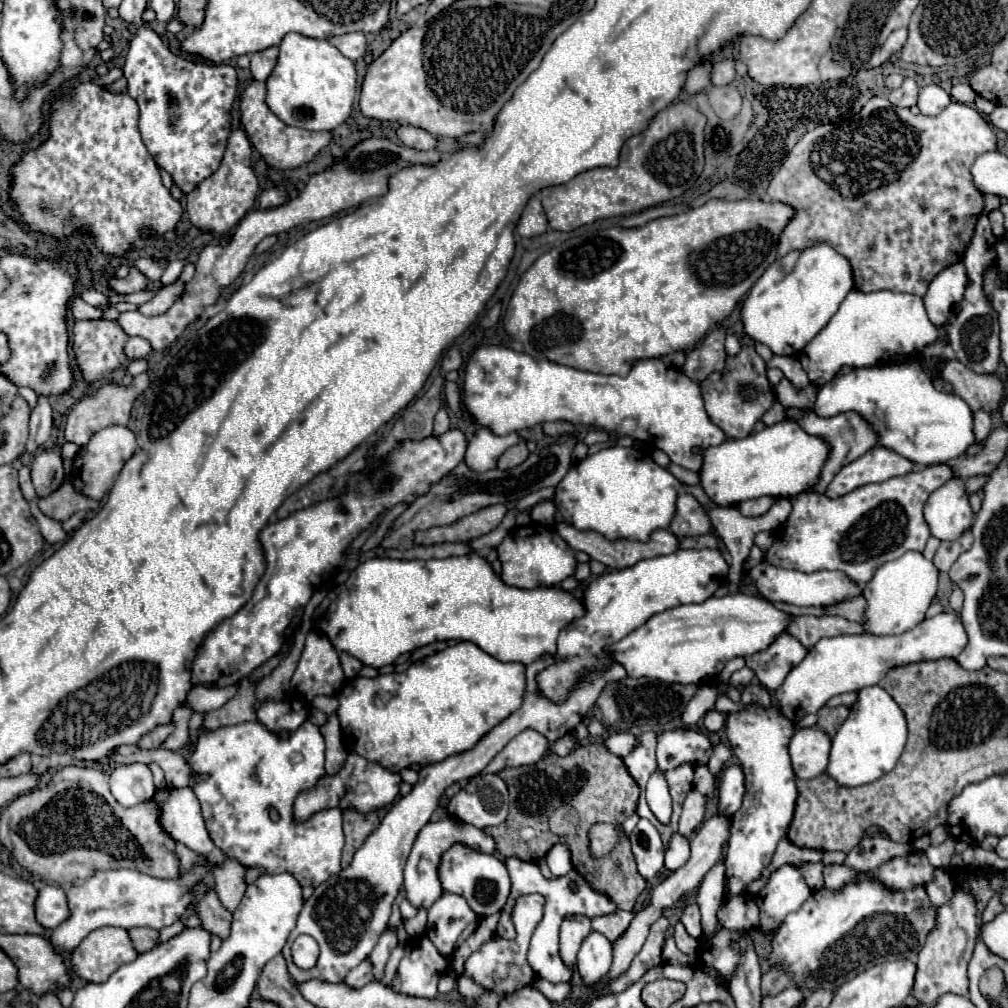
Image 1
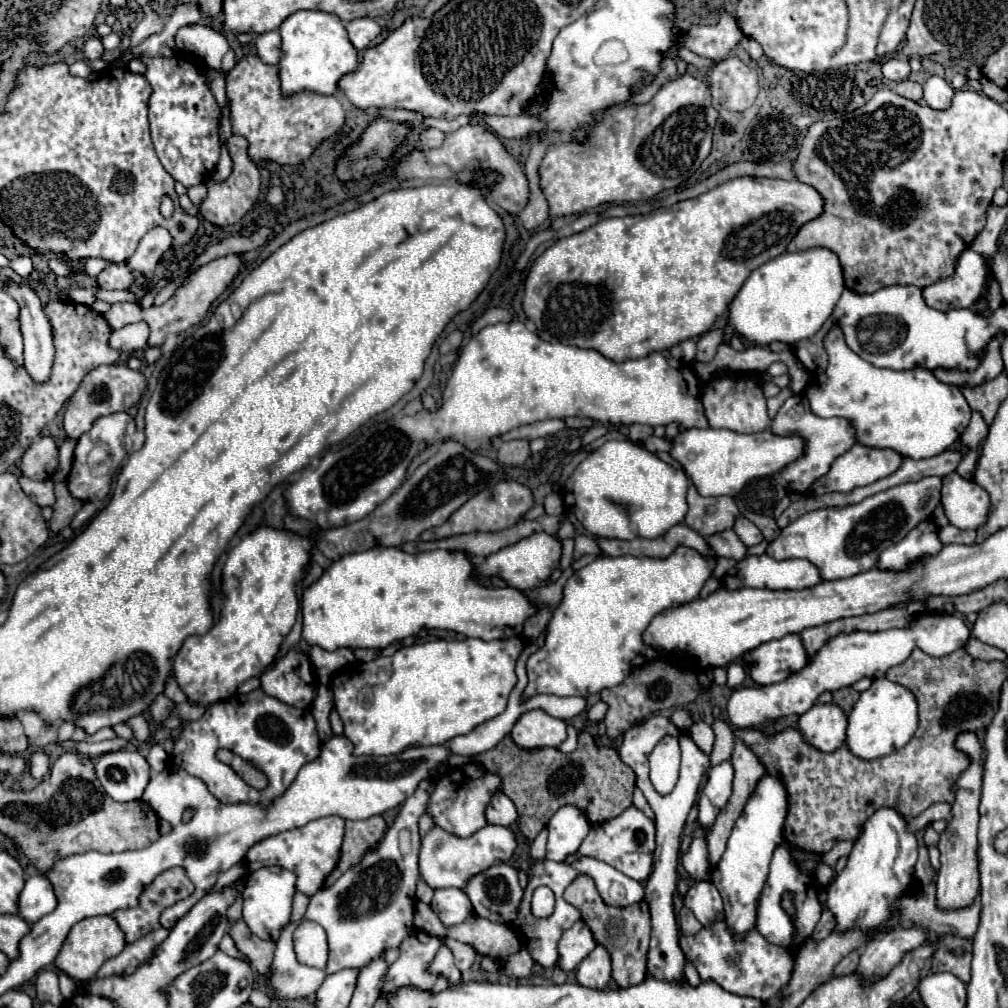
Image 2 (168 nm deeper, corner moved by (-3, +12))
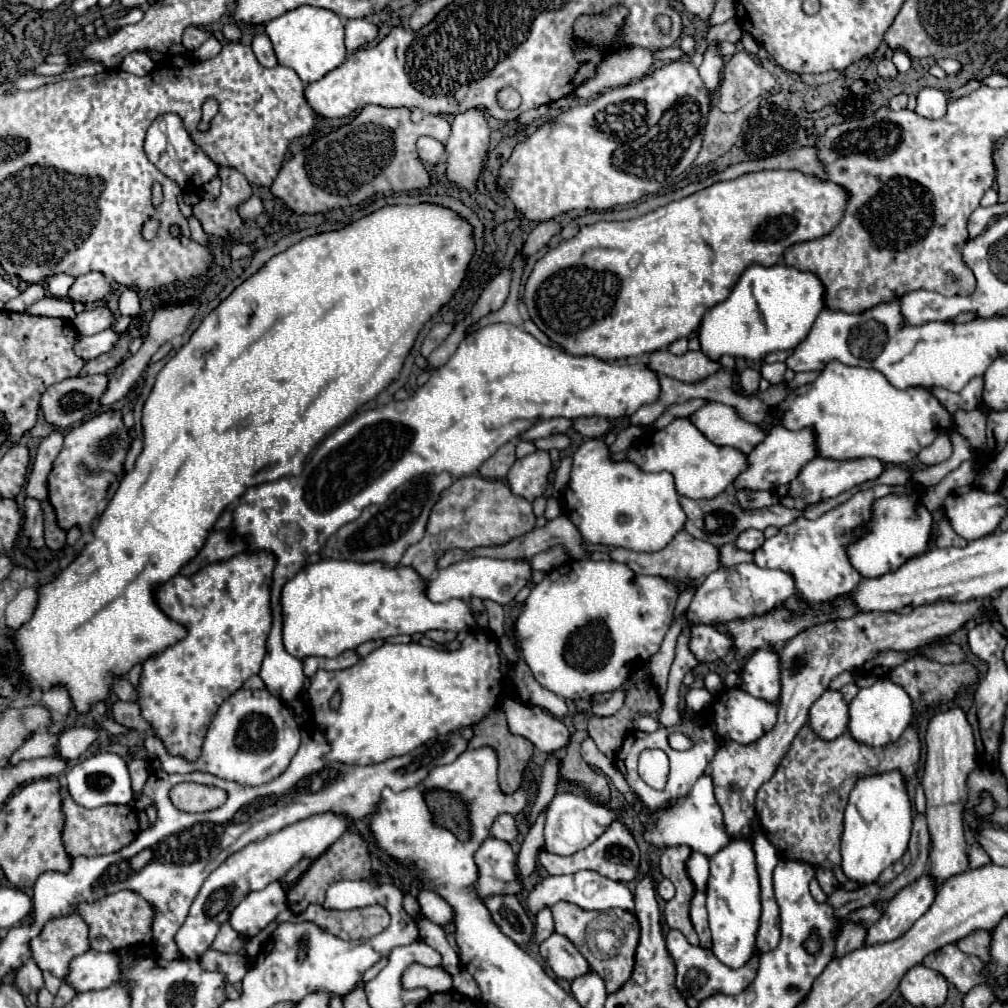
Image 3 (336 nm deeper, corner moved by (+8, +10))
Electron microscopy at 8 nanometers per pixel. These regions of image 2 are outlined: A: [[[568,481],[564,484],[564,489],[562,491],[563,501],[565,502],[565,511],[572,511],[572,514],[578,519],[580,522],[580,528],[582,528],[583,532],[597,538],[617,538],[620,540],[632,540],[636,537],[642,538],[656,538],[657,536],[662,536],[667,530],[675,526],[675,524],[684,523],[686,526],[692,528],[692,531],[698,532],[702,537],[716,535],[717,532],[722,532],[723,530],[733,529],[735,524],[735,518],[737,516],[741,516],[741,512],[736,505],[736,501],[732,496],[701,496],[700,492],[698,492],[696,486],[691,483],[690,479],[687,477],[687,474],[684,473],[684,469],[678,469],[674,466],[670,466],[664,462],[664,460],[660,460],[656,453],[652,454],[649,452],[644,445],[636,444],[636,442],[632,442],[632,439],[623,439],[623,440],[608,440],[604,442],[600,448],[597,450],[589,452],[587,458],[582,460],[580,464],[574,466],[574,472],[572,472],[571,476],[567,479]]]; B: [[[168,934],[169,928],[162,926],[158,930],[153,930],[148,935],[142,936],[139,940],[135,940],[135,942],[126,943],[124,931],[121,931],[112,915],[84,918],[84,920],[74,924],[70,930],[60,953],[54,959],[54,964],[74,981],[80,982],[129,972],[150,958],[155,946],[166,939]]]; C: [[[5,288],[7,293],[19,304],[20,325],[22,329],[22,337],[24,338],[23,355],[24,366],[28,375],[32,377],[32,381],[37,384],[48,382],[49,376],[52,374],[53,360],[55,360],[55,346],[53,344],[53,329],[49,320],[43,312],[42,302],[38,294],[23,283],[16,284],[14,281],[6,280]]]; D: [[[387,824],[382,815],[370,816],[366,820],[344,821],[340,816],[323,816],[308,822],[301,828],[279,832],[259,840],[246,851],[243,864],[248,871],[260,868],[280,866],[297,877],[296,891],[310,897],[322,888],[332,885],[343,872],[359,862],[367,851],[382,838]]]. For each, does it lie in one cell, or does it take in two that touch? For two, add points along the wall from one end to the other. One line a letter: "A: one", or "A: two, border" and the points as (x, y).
A: two, border (690, 482), (686, 490), (685, 499), (688, 507), (682, 520), (683, 522)
B: two, border (127, 943), (119, 953), (111, 957), (95, 973), (91, 980)
C: one
D: two, border (345, 821), (339, 859), (323, 881), (325, 884)

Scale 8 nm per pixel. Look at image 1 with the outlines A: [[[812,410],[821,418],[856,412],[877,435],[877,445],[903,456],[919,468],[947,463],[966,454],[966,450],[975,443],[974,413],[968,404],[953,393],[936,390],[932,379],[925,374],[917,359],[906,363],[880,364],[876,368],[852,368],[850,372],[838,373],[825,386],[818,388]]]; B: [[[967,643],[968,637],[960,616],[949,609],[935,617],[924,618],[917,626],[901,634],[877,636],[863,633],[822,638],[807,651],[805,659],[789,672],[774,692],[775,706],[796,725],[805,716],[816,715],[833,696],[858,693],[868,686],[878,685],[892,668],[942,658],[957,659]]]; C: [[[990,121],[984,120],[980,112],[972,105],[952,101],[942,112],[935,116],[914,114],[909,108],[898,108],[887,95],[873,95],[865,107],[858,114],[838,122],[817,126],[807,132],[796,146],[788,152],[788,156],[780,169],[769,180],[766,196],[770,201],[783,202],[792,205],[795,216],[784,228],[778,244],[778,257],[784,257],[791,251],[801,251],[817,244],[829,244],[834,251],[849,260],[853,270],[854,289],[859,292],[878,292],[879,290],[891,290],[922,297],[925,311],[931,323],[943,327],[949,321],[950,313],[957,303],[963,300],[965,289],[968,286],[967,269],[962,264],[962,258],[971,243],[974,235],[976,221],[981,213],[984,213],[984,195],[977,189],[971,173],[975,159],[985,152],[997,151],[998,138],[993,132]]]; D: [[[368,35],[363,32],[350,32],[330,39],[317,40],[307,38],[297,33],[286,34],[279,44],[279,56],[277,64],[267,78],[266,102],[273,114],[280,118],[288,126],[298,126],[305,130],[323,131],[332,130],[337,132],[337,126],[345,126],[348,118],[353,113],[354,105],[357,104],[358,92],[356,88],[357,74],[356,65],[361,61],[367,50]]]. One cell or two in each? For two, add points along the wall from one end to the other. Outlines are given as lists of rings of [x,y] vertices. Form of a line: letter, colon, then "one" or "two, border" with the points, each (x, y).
A: one
B: one
C: two, border (961, 261), (956, 261), (945, 267), (928, 284), (924, 297)
D: two, border (330, 39), (344, 55), (356, 62)

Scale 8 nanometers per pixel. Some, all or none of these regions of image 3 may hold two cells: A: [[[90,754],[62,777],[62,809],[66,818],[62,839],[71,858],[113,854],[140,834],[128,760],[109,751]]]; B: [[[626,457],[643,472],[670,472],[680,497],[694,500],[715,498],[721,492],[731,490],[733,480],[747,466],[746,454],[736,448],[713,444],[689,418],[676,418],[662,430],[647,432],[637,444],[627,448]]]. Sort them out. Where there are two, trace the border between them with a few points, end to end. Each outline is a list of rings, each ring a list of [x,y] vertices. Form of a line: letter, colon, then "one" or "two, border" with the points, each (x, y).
A: two, border (63, 786), (68, 794), (84, 807), (91, 808), (106, 804), (134, 806)
B: one

